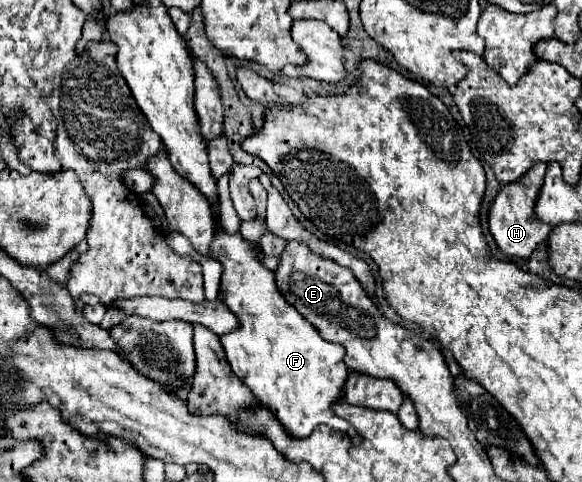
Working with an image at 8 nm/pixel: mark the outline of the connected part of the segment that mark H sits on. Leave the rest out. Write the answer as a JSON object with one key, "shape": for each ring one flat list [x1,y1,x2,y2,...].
{"shape":[[534,163,520,179,512,181,512,183,502,183,498,195,494,197,494,201,488,207,488,227,490,233,496,241,496,245,500,247,500,251,508,257,524,257,528,259,532,255,532,251,536,249,536,245,546,243,548,233,552,231,550,225,536,221,534,215,530,215,534,199,538,197,538,191,542,187,542,179,544,179,544,171,546,171,546,163]]}

